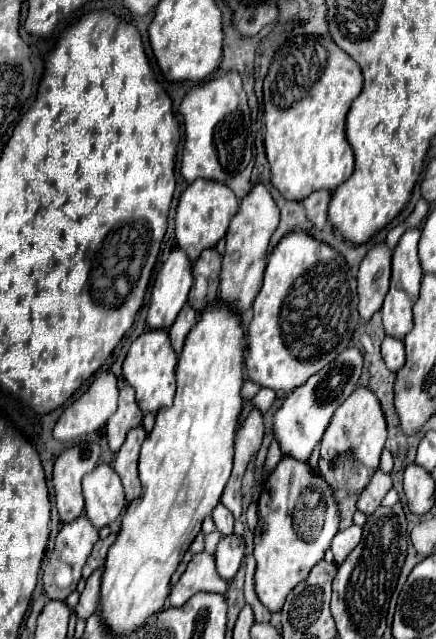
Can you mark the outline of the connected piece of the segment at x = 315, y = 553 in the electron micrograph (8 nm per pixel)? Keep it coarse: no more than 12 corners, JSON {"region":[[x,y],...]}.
{"region":[[281,459],[255,529],[255,593],[269,611],[339,531],[335,493]]}

